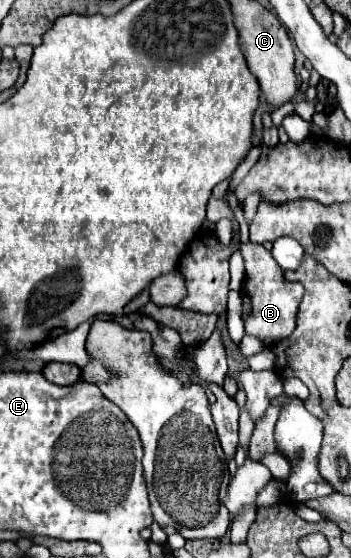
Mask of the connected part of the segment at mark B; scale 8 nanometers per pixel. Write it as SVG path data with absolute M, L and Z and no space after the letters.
M245 243L241 245L241 253L247 273L245 285L241 289L245 331L259 337L267 345L273 345L275 341L289 337L289 333L295 329L295 313L303 297L303 285L285 281L283 269L277 265L277 261L273 261L273 255L263 245Z

